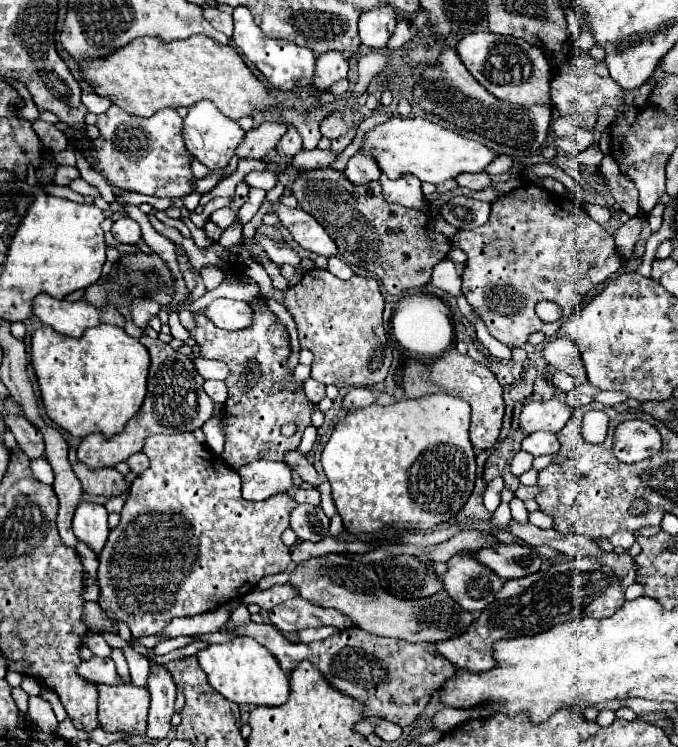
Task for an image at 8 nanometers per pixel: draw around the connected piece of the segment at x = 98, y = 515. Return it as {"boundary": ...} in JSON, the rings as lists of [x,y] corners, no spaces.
{"boundary":[[[82,502],[74,514],[72,530],[80,542],[84,542],[92,552],[100,554],[108,538],[108,512],[100,504]]]}

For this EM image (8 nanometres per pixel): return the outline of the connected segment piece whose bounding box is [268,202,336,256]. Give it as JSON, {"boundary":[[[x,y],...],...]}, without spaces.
{"boundary":[[[274,204],[268,212],[276,214],[282,226],[292,234],[292,238],[304,248],[320,256],[334,256],[336,244],[326,234],[326,230],[304,210],[300,208],[286,208],[284,204]]]}

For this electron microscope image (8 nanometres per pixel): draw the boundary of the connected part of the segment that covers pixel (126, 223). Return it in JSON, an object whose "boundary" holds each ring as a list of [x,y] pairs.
{"boundary":[[[120,218],[120,220],[116,220],[114,224],[112,224],[112,236],[116,238],[116,240],[120,240],[120,242],[124,242],[124,244],[136,244],[138,240],[140,240],[140,236],[142,236],[142,232],[140,232],[140,226],[132,220],[132,218]]]}

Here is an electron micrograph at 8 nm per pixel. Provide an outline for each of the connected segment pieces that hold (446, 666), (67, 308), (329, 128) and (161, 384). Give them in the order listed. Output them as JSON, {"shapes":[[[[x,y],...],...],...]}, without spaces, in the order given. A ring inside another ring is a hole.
{"shapes":[[[[250,622],[246,626],[228,630],[252,636],[262,646],[266,646],[276,656],[286,676],[290,676],[302,660],[312,662],[338,692],[364,702],[364,718],[382,716],[398,726],[410,726],[424,710],[430,696],[456,672],[456,668],[446,658],[436,654],[434,644],[430,642],[410,644],[394,638],[366,634],[358,628],[340,630],[330,638],[312,644],[288,642],[272,624]]],[[[38,294],[34,298],[34,314],[42,320],[42,324],[72,338],[78,338],[86,332],[86,328],[100,324],[100,312],[92,304],[56,300],[48,294]]],[[[334,114],[326,116],[326,118],[320,122],[320,132],[322,132],[322,136],[326,136],[328,140],[336,140],[336,138],[344,136],[348,130],[350,130],[350,126],[348,126],[340,116],[334,116]]],[[[146,332],[142,334],[140,342],[150,352],[150,376],[148,376],[148,394],[140,408],[140,412],[126,424],[124,432],[116,438],[106,440],[102,434],[90,434],[78,446],[78,460],[88,468],[114,468],[118,462],[126,462],[132,454],[142,452],[144,440],[152,434],[178,434],[178,432],[192,432],[202,428],[202,424],[212,416],[214,402],[204,392],[204,380],[196,372],[192,360],[184,354],[176,354],[170,344],[164,344],[158,338],[150,338]]]]}

